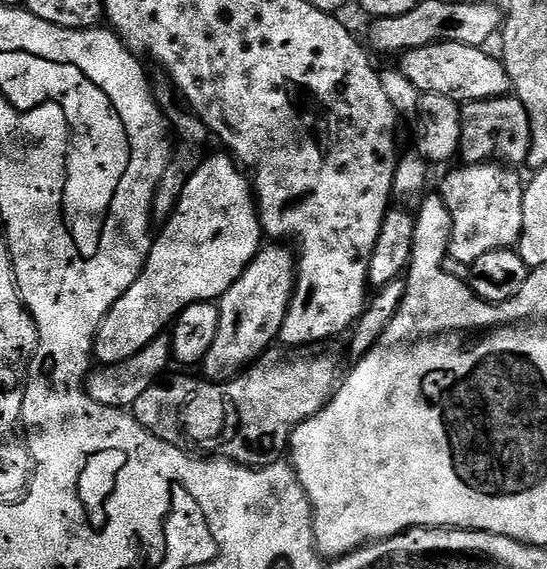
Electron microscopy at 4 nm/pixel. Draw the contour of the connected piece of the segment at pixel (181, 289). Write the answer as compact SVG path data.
M225 157L210 158L199 170L197 167L191 173L180 196L180 204L176 204L176 212L172 212L172 216L159 229L162 231L159 234L157 231L156 237L151 241L150 255L140 276L104 316L94 337L93 352L93 357L101 365L114 365L136 356L149 342L162 336L186 306L221 299L262 249L264 231L262 221L258 219L258 204L251 179L239 169L233 157Z

